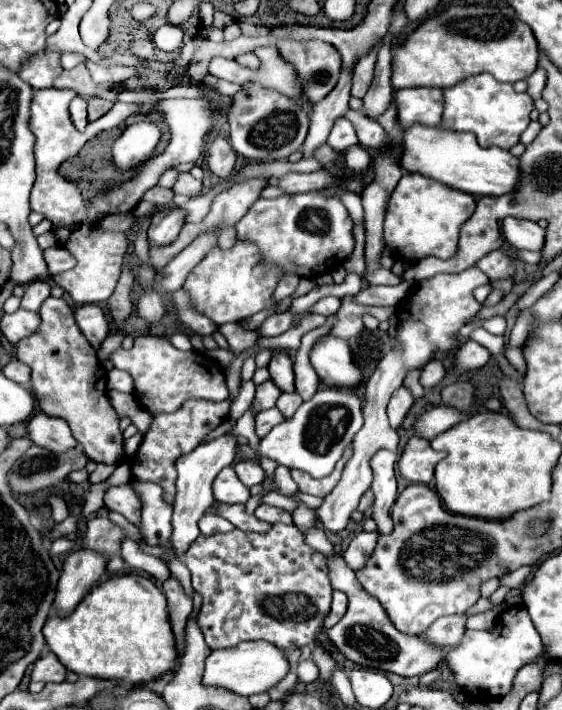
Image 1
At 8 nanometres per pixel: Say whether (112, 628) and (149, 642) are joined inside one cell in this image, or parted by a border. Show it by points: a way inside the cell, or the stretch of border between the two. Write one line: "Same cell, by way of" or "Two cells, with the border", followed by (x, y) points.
Same cell, by way of (131, 637)

